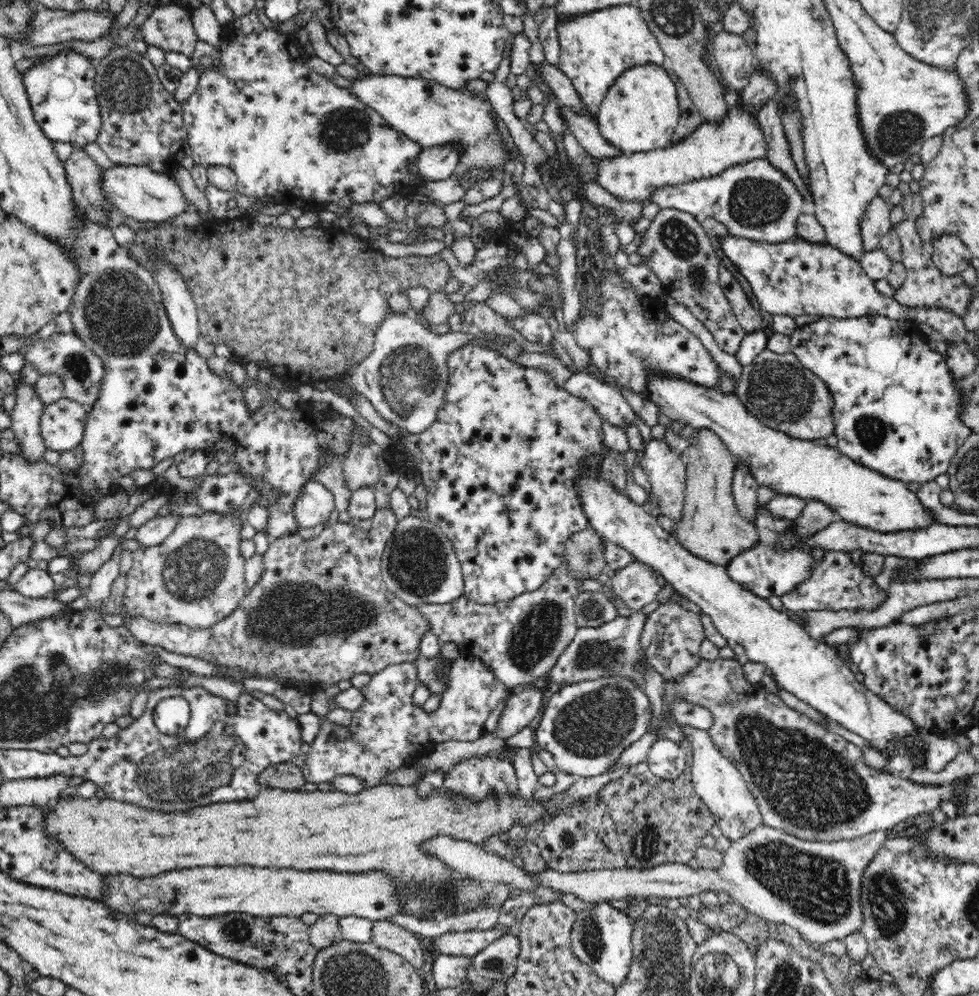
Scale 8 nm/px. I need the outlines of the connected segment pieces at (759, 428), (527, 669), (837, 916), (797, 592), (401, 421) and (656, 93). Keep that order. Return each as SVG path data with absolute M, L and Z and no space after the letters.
M656 372L656 374L646 376L645 396L659 408L664 421L677 420L694 429L710 430L718 435L733 456L738 460L743 460L750 468L750 473L756 479L757 484L769 486L779 494L797 496L807 501L820 500L834 509L842 521L881 533L923 529L937 522L933 514L920 502L917 493L908 488L908 483L892 480L874 470L858 465L851 458L840 454L836 448L815 445L815 442L809 440L790 438L780 431L771 429L760 422L744 406L744 403L738 400L735 393L726 394L718 389L696 384L687 378Z
M564 552L562 564L534 592L491 605L478 604L462 595L448 604L422 602L416 609L426 619L440 644L454 642L462 654L482 660L506 687L516 687L544 677L572 642L580 627L575 619L575 598L587 579L590 578L573 576Z
M760 825L751 830L746 836L731 841L731 845L723 851L723 863L716 870L700 867L693 870L687 864L666 863L653 866L648 869L624 867L614 869L600 869L584 872L564 873L547 867L542 872L526 872L512 862L510 856L498 856L495 852L487 850L482 844L476 844L461 838L452 838L449 834L438 834L424 842L420 842L420 848L424 846L424 852L442 860L442 863L454 872L453 878L472 878L477 881L487 880L497 884L510 885L519 888L521 892L533 892L538 887L546 887L560 894L574 894L586 904L594 905L612 900L624 900L630 897L634 899L648 898L682 898L682 896L694 896L702 890L714 892L728 892L730 900L742 905L747 911L753 912L764 920L777 923L786 931L794 935L808 938L812 942L826 944L830 940L843 940L852 934L854 930L861 930L862 905L860 905L860 880L866 870L869 861L876 856L876 852L886 844L890 830L880 830L854 840L838 842L812 842L786 834L780 829L774 829L768 825Z
M811 549L815 560L812 576L801 582L794 590L781 596L782 606L786 612L802 612L811 610L872 610L884 602L887 593L880 591L874 583L874 577L866 576L861 565L853 564L848 553L840 551Z
M389 310L387 318L376 330L372 352L352 368L348 377L355 390L372 403L385 421L410 434L420 434L436 420L437 412L445 406L450 353L462 344L476 345L478 333L474 329L469 334L450 332L439 336L418 320Z
M666 65L635 66L625 70L616 82L608 89L606 96L600 102L597 116L594 118L600 135L624 154L648 152L666 147L671 143L677 122L680 118L678 93L670 75L666 73Z

